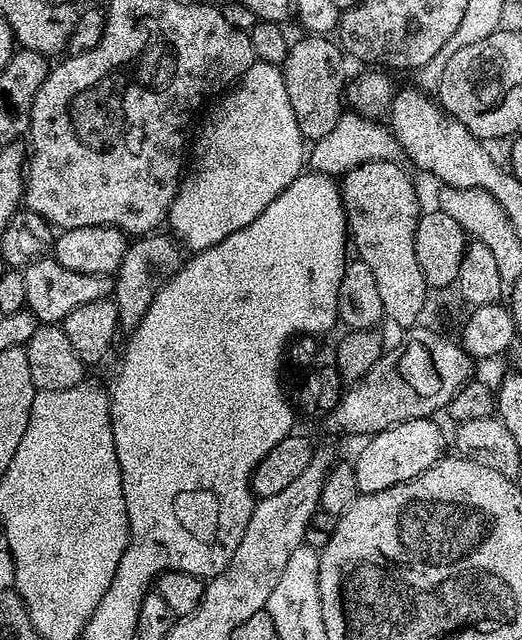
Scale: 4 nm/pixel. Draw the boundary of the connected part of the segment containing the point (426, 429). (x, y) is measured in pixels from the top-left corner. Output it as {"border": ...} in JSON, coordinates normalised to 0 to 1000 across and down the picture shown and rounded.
{"border":[[[793,653],[743,672],[728,672],[705,683],[695,705],[676,716],[684,763],[690,772],[730,769],[738,763],[753,763],[770,753],[791,750],[791,744],[807,744],[831,722],[851,714],[849,672],[826,653]]]}

